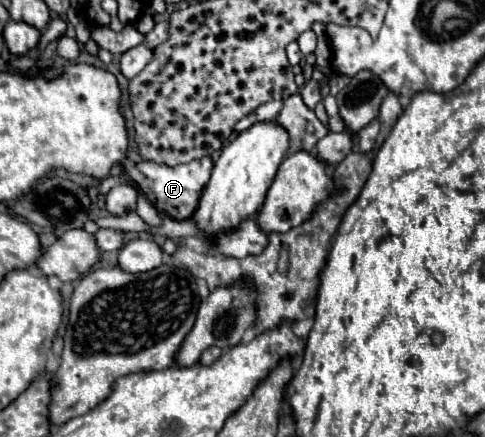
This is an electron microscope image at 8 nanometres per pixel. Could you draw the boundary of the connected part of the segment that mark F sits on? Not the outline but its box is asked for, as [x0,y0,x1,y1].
[124,157,212,219]

